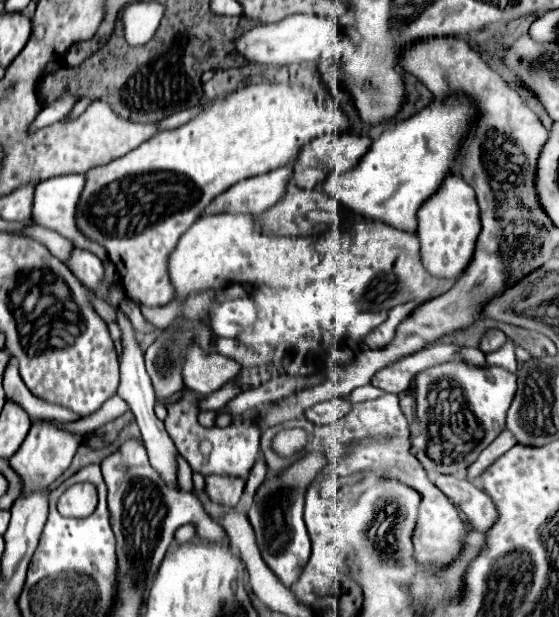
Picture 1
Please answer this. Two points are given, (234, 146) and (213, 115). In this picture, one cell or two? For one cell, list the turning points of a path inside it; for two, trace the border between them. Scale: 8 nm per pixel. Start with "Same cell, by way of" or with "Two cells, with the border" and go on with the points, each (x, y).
Same cell, by way of (239, 145)

